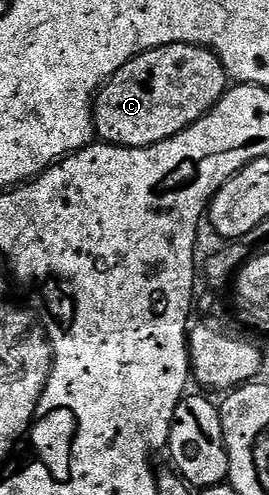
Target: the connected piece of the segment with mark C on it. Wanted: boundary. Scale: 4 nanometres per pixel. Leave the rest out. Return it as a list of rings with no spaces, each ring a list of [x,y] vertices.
[[[173,43],[138,53],[129,63],[120,67],[98,90],[93,101],[96,134],[108,145],[124,145],[140,149],[161,143],[188,129],[196,119],[208,113],[227,92],[229,78],[219,57],[210,48],[201,45]]]

